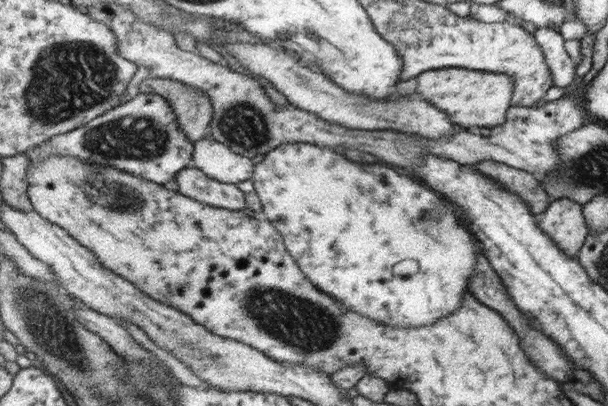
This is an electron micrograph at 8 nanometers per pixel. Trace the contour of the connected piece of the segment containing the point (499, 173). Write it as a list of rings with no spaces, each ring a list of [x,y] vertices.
[[[480,161],[475,167],[479,167],[478,170],[481,173],[493,177],[493,181],[497,181],[503,189],[517,193],[535,217],[538,217],[539,213],[548,206],[549,197],[540,186],[539,178],[536,176],[494,161]]]

